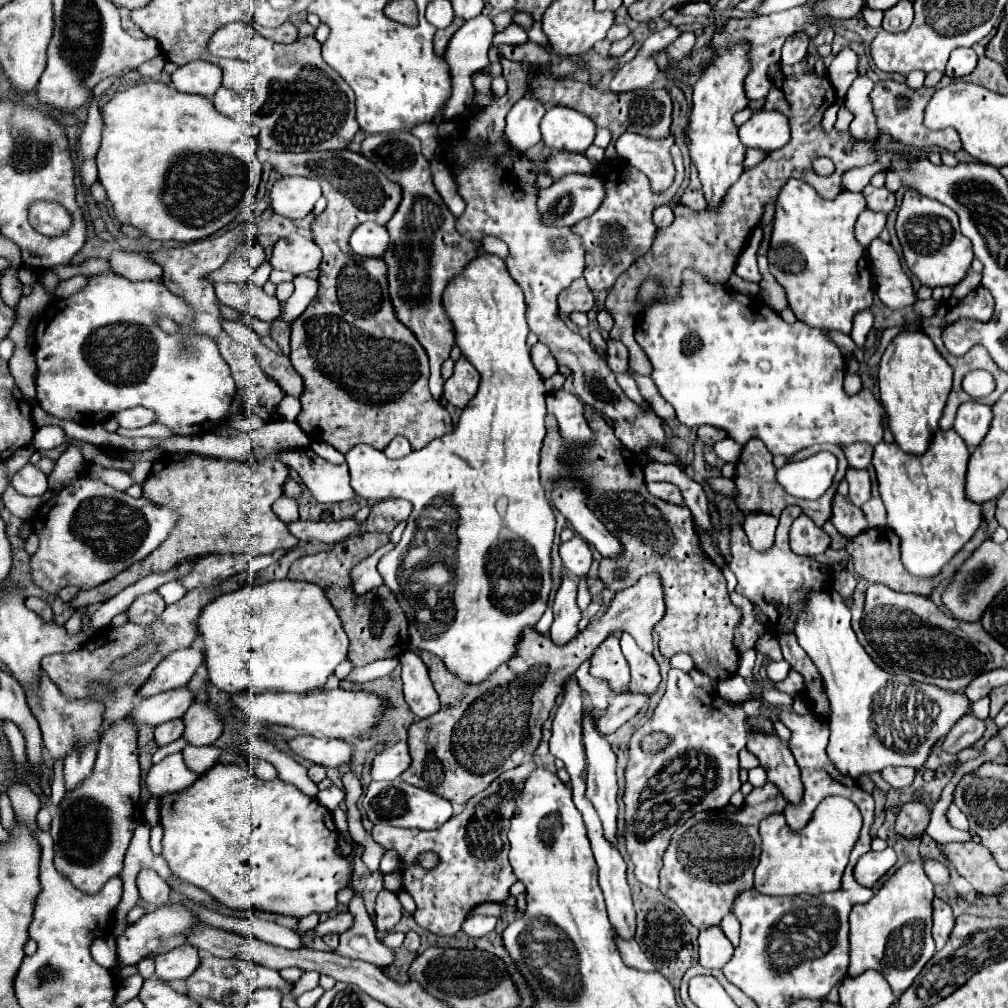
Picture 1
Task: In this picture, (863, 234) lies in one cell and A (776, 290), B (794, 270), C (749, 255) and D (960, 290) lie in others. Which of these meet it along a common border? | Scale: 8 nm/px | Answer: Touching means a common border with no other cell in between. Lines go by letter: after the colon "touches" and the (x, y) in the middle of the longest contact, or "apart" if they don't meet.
A: apart
B: touches (854, 229)
C: apart
D: apart

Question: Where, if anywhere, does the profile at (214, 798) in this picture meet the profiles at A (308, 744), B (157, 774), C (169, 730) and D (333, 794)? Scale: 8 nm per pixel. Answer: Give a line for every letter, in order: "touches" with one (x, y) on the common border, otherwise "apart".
A: apart
B: touches (180, 790)
C: apart
D: touches (323, 805)

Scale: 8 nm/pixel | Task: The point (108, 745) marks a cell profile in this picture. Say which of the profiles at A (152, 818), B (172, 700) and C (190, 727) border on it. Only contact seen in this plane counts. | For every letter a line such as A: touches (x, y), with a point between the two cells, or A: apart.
A: touches (142, 813)
B: touches (131, 722)
C: apart

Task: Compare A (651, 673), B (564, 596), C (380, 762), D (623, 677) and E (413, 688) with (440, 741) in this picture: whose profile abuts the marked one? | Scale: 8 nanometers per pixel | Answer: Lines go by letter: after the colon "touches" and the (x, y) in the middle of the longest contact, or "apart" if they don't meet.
A: touches (636, 642)
B: touches (563, 641)
C: touches (410, 759)
D: touches (599, 645)
E: touches (432, 685)

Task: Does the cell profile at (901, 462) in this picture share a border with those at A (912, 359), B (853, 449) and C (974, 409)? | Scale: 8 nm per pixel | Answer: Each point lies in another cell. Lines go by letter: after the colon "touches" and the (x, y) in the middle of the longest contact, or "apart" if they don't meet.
A: touches (910, 452)
B: touches (872, 454)
C: touches (961, 438)

